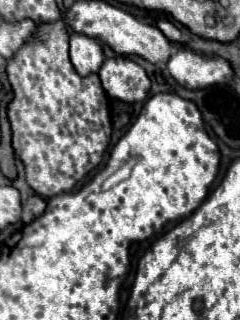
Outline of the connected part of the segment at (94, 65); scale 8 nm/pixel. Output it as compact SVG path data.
M71 34L71 38L69 38L69 56L71 56L71 64L79 76L99 72L103 60L105 60L101 44L93 38L79 36L79 34Z

